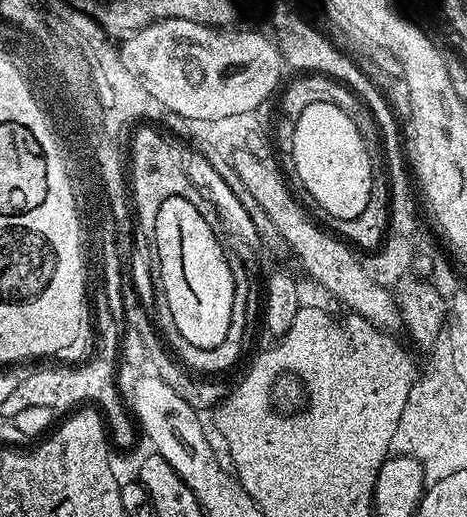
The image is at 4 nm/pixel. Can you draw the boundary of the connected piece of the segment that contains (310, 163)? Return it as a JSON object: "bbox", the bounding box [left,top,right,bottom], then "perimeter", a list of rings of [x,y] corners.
{"bbox":[293,102,372,217],"perimeter":[[[317,102],[299,113],[293,134],[293,174],[308,189],[311,200],[328,209],[332,217],[360,217],[372,193],[372,165],[352,119],[332,102]]]}

